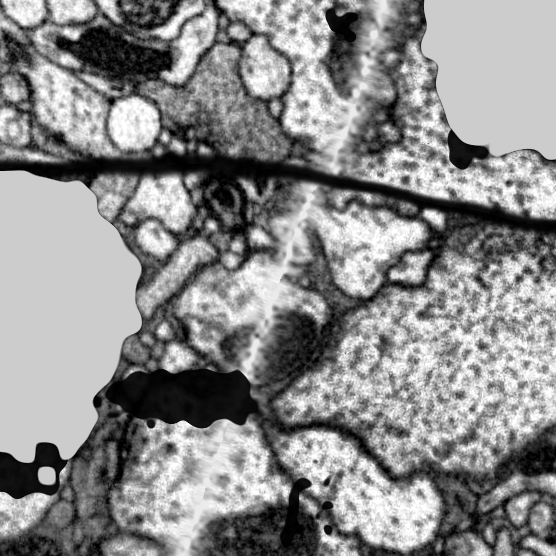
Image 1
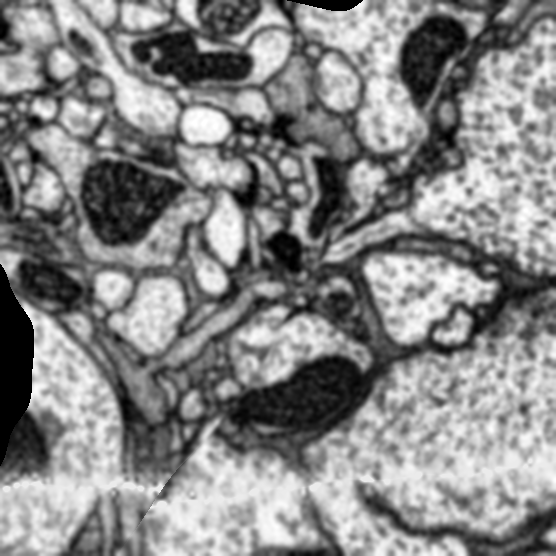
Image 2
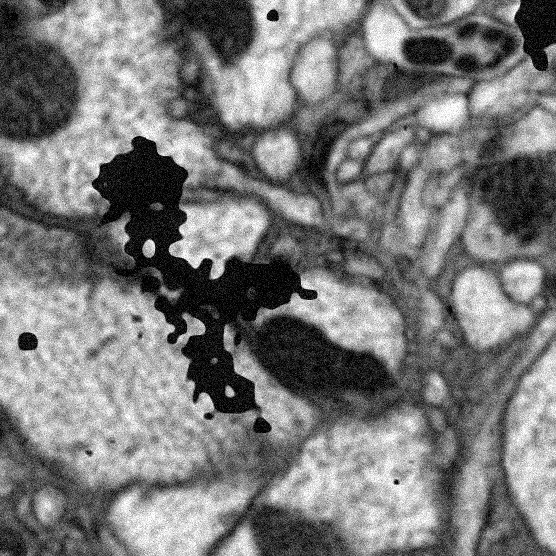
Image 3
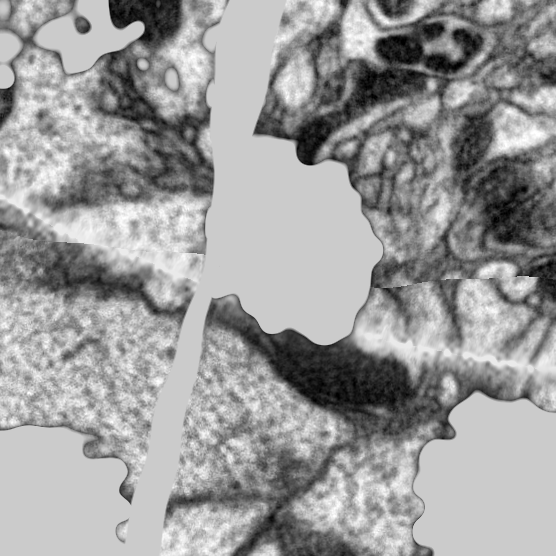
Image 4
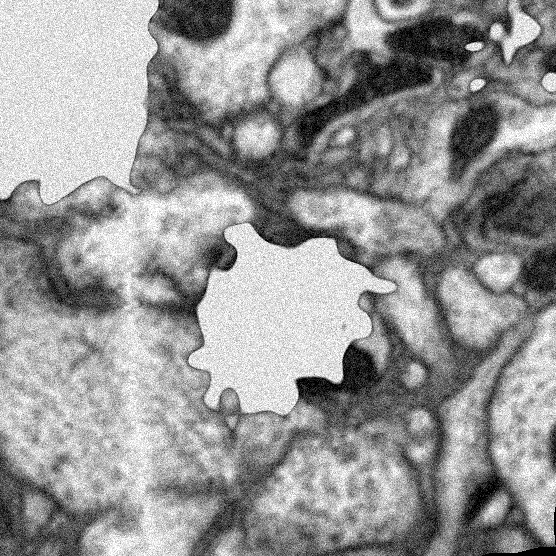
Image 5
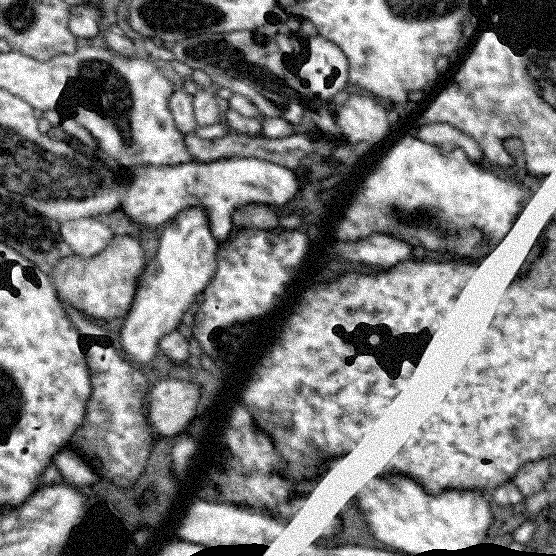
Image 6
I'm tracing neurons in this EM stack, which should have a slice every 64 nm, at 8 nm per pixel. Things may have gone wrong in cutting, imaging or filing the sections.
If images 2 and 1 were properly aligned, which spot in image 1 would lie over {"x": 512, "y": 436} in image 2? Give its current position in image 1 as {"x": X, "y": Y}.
{"x": 470, "y": 377}

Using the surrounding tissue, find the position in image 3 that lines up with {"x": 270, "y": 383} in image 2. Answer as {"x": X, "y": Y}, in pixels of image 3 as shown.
{"x": 347, "y": 346}

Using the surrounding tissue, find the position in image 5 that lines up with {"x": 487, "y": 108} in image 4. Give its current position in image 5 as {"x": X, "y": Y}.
{"x": 492, "y": 100}

